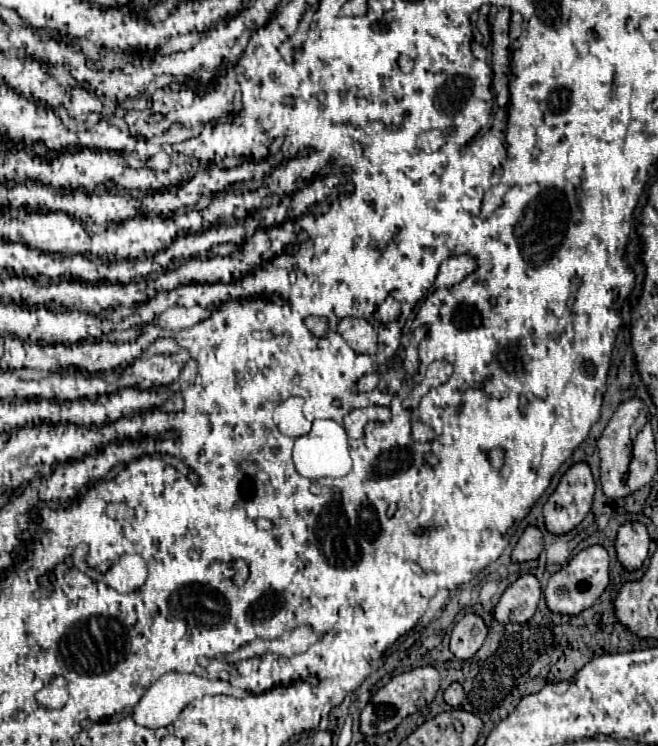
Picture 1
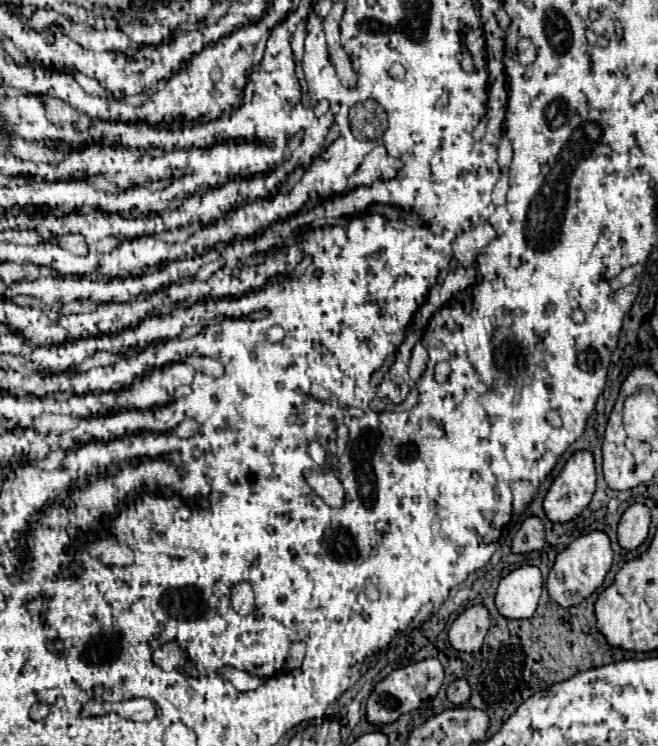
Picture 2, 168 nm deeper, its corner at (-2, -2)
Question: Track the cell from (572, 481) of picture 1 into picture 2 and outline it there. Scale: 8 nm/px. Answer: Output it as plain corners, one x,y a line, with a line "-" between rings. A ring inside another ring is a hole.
576,451
562,467
560,475
552,481
546,497
544,511
550,521
566,523
578,517
592,501
596,489
594,455
590,451

